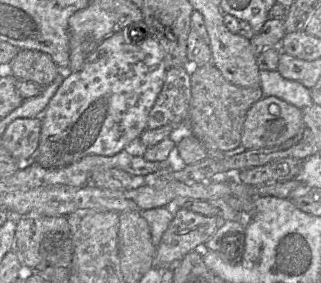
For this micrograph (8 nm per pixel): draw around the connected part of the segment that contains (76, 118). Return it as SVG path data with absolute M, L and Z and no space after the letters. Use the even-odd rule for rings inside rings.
M128 27L123 29L117 28L112 34L107 36L87 57L80 70L75 72L64 72L60 87L51 98L48 106L40 117L41 133L39 144L31 161L36 161L46 169L54 169L70 165L88 155L114 156L122 151L132 140L139 138L139 136L147 129L150 111L164 85L166 77L166 56L159 42L153 39L152 36L149 38L148 42L144 42L145 36L142 36L144 34L142 30L136 28L128 32L128 29Z

